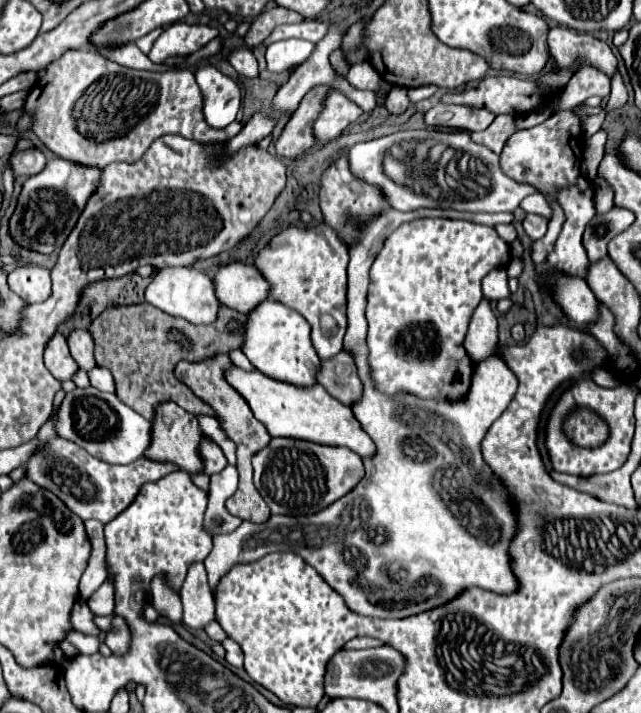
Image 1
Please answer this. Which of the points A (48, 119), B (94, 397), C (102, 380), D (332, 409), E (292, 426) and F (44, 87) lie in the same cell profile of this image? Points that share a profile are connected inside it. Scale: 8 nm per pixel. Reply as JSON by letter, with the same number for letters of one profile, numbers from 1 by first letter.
{"A":1,"B":2,"C":3,"D":4,"E":4,"F":1}

